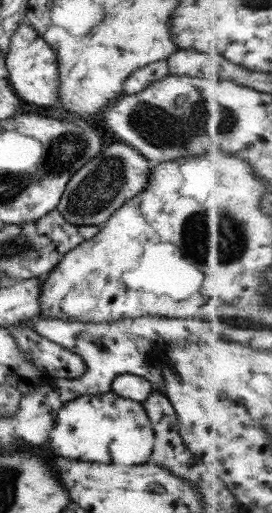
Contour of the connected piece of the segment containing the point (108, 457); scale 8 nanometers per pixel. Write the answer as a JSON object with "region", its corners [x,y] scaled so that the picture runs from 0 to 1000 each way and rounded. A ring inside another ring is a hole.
{"region":[[[423,766],[313,768],[239,782],[213,797],[173,867],[195,875],[195,887],[290,899],[349,899],[386,906],[533,904],[566,864],[566,840],[548,825],[518,825],[518,817],[474,817],[467,793],[474,778],[445,778]]]}

